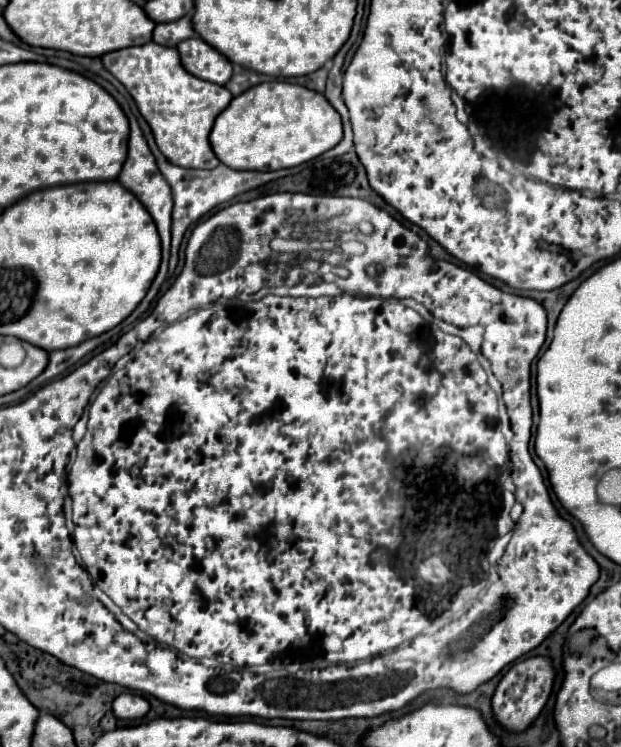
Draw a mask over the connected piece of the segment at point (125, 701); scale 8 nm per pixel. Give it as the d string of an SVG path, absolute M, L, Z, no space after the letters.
M121 694L113 700L113 714L119 720L141 720L149 712L149 702L139 694Z

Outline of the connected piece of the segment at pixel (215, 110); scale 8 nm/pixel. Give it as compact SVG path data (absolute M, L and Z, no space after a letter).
M155 42L115 50L103 56L105 68L129 90L139 112L149 122L159 150L179 166L213 168L219 164L209 144L209 134L215 118L231 102L231 92L225 86L201 80L189 74L175 48L159 46Z

